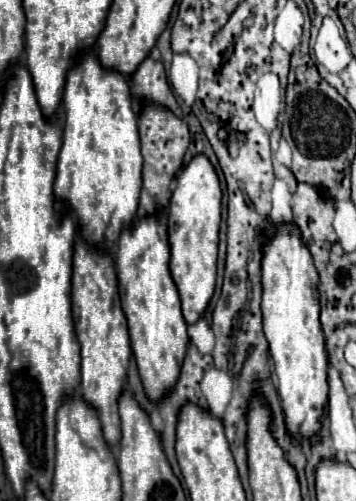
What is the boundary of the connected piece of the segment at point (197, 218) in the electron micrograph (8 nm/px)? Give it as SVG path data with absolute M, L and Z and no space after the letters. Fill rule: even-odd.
M200 153L178 173L178 185L168 209L168 239L170 239L170 273L182 301L182 315L188 323L196 323L206 311L216 287L218 259L218 227L222 213L222 187L210 159Z

